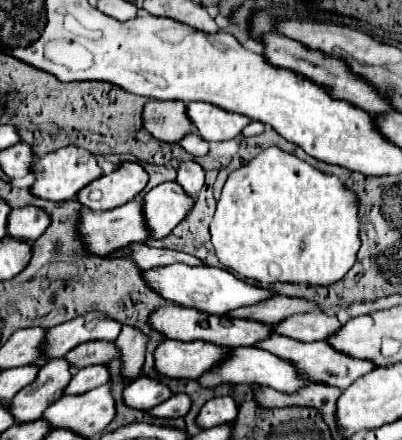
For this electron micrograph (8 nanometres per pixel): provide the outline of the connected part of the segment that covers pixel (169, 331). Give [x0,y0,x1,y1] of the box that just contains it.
[149,304,273,348]

